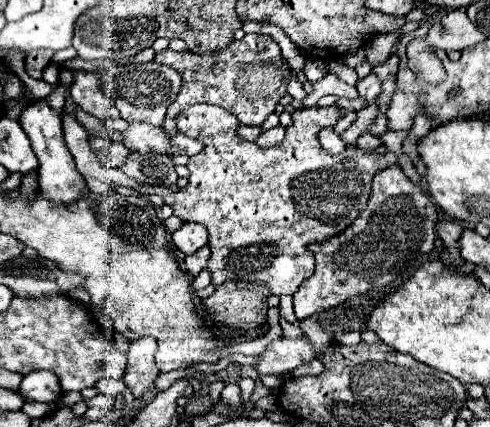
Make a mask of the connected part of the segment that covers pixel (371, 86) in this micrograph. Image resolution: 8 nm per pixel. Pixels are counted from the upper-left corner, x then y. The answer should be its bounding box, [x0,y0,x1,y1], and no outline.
[357,74,381,104]

